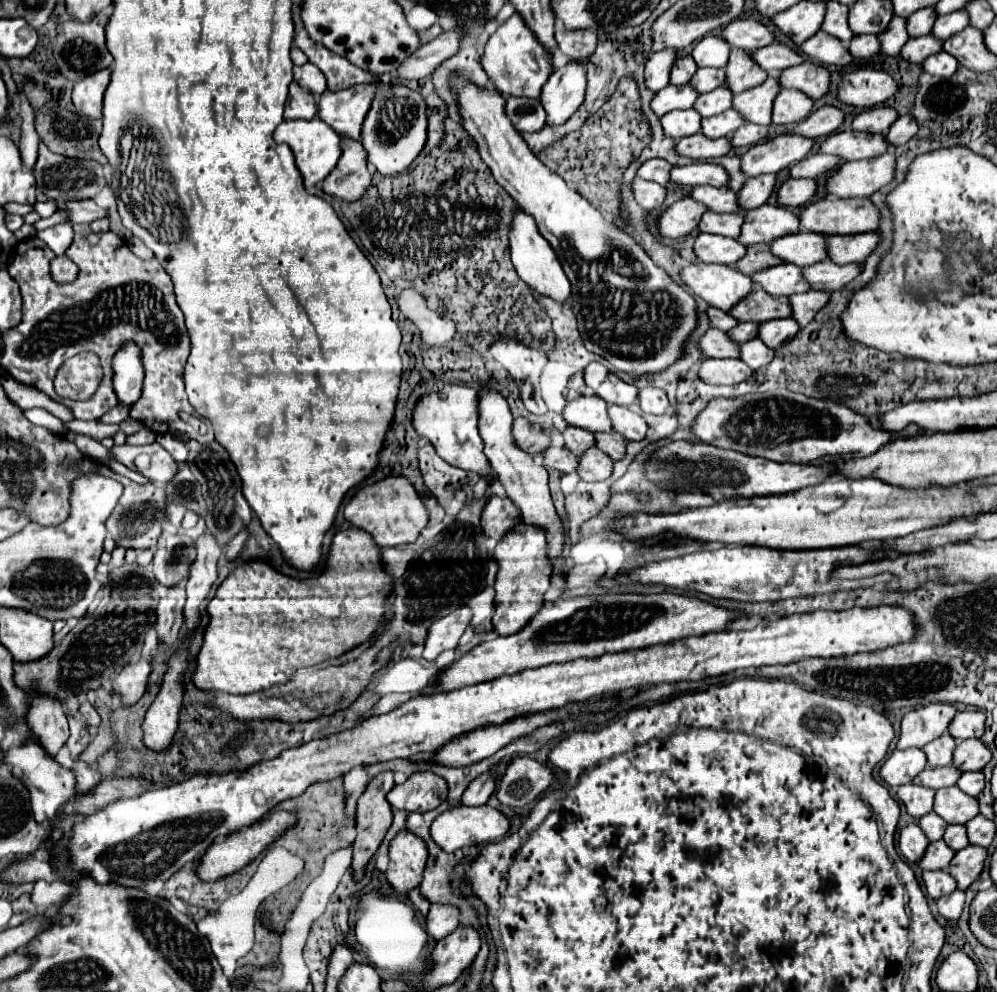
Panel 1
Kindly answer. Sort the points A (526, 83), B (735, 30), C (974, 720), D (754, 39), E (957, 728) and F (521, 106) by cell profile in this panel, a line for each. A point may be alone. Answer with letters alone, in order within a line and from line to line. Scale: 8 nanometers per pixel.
A
B D
C E
F

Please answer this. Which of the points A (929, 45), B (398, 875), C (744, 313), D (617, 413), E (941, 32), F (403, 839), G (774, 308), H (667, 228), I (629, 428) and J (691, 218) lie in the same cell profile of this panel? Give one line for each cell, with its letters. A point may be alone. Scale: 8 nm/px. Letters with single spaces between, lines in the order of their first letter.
A
B F
C G
D I
E
H J

